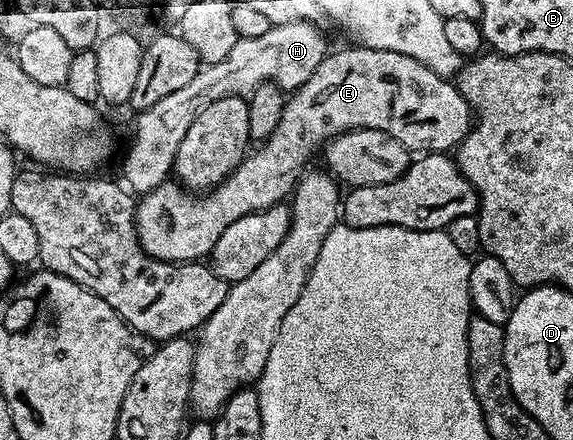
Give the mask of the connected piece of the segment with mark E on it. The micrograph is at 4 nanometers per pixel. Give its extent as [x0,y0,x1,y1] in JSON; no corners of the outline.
[135,46,473,264]

